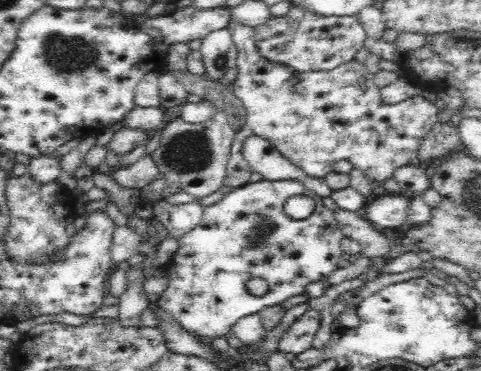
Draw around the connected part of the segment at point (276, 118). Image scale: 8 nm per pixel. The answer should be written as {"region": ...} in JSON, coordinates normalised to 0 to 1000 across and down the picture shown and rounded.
{"region":[[[478,51],[470,75],[495,129],[493,199],[480,245],[505,278],[511,334],[491,356],[486,369],[470,447],[466,501],[493,509],[518,493],[526,461],[509,431],[503,404],[509,377],[520,367],[538,367],[557,377],[588,426],[617,447],[636,474],[674,482],[680,469],[694,464],[696,437],[723,431],[734,453],[751,458],[771,493],[782,488],[813,501],[813,482],[821,464],[850,445],[854,431],[869,426],[881,369],[911,329],[909,310],[915,296],[904,288],[904,278],[873,253],[825,280],[798,275],[790,256],[790,237],[775,224],[775,202],[763,191],[759,175],[748,170],[748,159],[711,173],[680,194],[647,191],[626,199],[593,175],[572,173],[547,156],[536,143],[526,73]]]}

